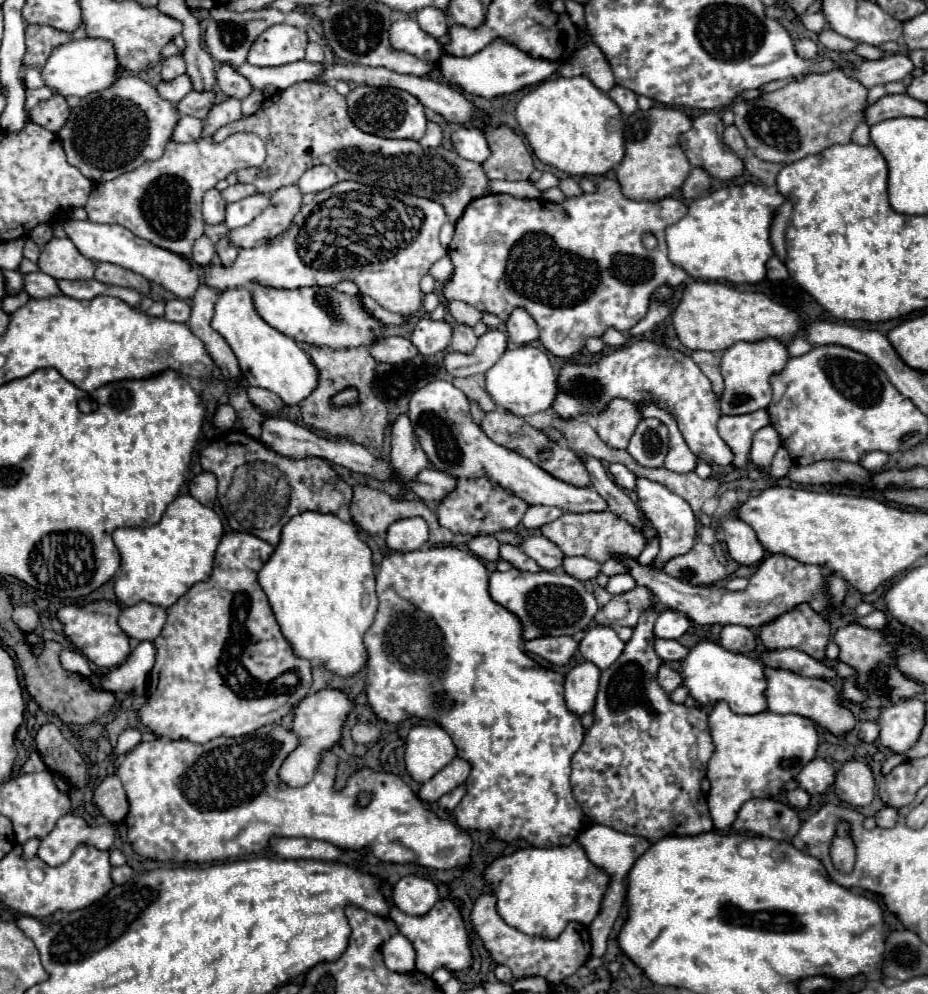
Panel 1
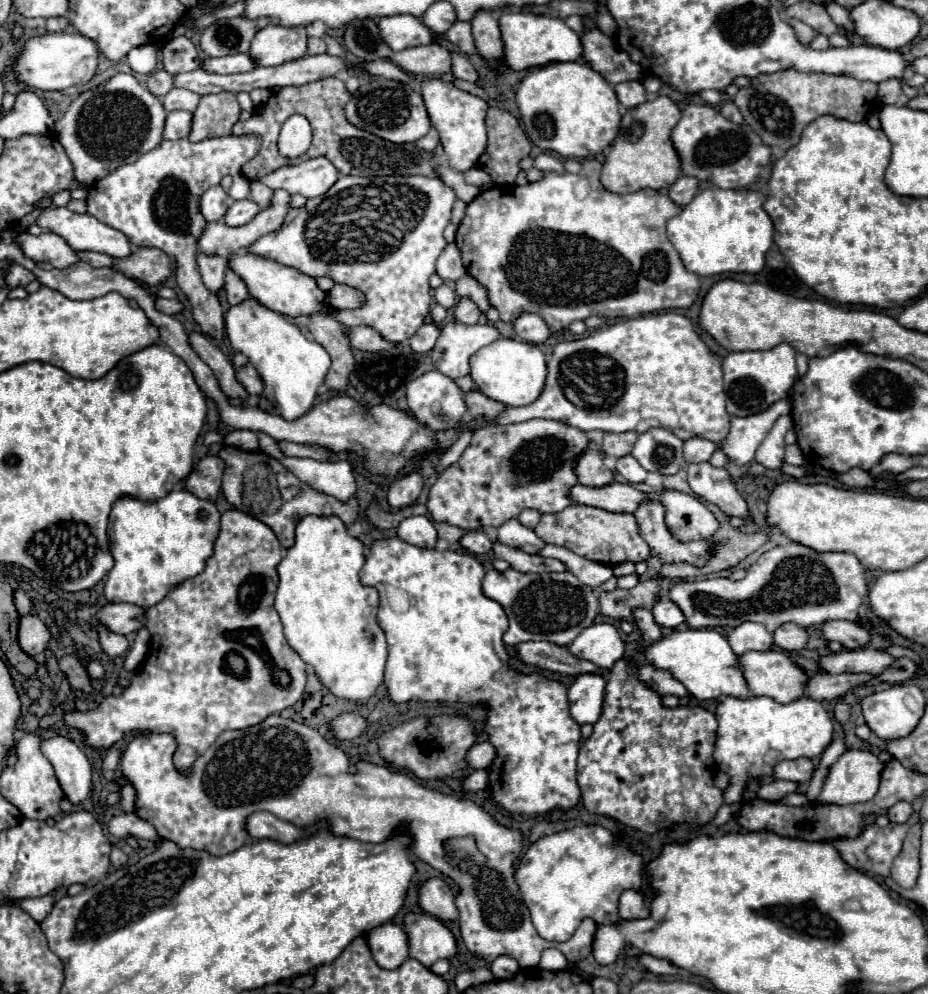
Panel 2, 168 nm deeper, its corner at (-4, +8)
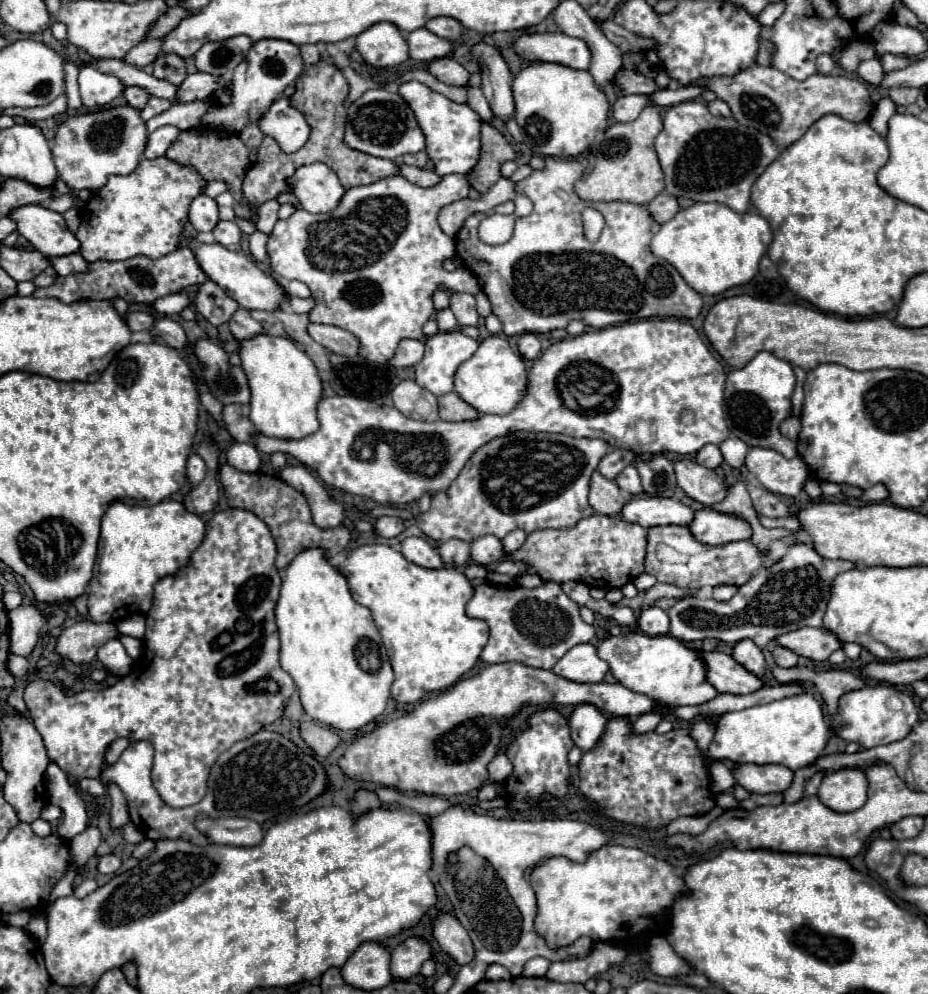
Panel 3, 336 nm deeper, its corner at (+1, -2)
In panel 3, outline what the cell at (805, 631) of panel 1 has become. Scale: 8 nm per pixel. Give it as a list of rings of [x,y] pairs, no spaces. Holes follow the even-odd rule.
[[[775,644],[775,646],[771,648],[771,654],[773,654],[775,664],[781,666],[781,668],[793,668],[793,666],[797,666],[797,658],[799,658],[799,656],[797,656],[795,652],[779,646],[779,644]]]

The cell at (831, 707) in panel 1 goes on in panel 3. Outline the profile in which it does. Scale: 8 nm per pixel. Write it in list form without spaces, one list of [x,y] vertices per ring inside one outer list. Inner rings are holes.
[[[705,652],[705,660],[707,660],[707,680],[719,690],[719,692],[729,692],[729,694],[751,694],[763,688],[763,680],[759,676],[755,676],[753,672],[749,672],[745,666],[741,666],[739,662],[735,662],[731,656],[723,654],[723,652]]]

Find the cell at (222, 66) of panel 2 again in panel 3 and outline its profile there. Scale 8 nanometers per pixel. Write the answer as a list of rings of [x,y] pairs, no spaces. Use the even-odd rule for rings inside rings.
[[[207,72],[189,74],[179,88],[179,102],[193,102],[209,98],[217,88],[227,88],[231,82],[225,76],[213,76]]]

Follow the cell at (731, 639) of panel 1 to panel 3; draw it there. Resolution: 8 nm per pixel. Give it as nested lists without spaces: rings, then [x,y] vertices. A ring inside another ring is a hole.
[[[749,638],[745,640],[739,640],[733,648],[733,654],[731,654],[739,664],[743,664],[747,670],[751,670],[753,674],[757,676],[763,676],[765,670],[767,670],[767,662],[765,662],[765,654],[763,650]]]

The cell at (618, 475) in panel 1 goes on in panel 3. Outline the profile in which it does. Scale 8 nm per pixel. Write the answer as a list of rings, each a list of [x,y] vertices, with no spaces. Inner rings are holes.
[[[627,466],[627,468],[615,478],[615,482],[617,482],[617,486],[619,486],[621,490],[625,490],[625,492],[629,492],[629,494],[633,494],[633,496],[637,496],[637,494],[643,492],[641,480],[639,480],[639,474],[637,474],[635,466]]]

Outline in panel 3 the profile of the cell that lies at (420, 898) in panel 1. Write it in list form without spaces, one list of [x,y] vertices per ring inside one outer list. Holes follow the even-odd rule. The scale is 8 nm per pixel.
[[[439,912],[433,922],[433,936],[439,942],[441,950],[449,954],[453,960],[457,960],[461,966],[467,964],[475,950],[471,944],[471,938],[467,930],[461,926],[461,922],[449,914],[449,912]]]

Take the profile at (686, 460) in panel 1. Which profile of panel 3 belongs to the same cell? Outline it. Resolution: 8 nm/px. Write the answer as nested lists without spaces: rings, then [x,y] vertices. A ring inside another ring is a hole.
[[[707,444],[707,446],[703,446],[703,448],[697,452],[695,462],[699,462],[699,464],[705,466],[705,468],[717,468],[717,466],[721,466],[723,456],[719,454],[719,448],[717,448],[717,446]]]

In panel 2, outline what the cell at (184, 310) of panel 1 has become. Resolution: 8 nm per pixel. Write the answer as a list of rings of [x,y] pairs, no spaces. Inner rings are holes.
[[[156,296],[154,306],[162,314],[178,314],[182,310],[182,304],[178,300],[166,300],[166,298],[160,298],[160,296]]]

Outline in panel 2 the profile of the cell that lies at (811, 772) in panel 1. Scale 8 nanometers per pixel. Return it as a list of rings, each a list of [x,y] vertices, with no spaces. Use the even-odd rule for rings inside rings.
[[[796,758],[796,760],[782,760],[774,768],[776,780],[792,780],[792,782],[808,782],[814,774],[812,760],[808,758]]]

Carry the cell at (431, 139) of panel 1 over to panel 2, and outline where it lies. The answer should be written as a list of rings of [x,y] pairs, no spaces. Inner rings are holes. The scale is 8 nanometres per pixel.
[[[430,128],[430,132],[428,132],[424,138],[420,138],[420,140],[416,142],[416,146],[418,146],[420,150],[432,152],[432,150],[438,146],[438,132],[436,132],[434,128]]]

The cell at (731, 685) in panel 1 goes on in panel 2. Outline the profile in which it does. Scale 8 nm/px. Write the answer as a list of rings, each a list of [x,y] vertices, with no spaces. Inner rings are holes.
[[[672,630],[668,636],[662,636],[652,644],[642,644],[642,654],[654,668],[668,670],[672,678],[680,680],[696,700],[716,700],[720,696],[748,696],[748,684],[742,676],[738,656],[732,652],[726,638],[716,630]]]

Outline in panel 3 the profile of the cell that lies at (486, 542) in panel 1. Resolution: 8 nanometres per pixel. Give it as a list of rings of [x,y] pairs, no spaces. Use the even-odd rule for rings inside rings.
[[[447,540],[439,546],[439,554],[445,564],[455,564],[459,568],[467,566],[471,560],[471,544],[463,540]]]

